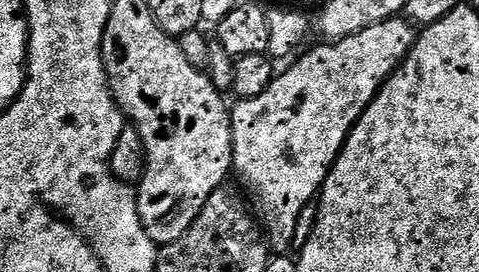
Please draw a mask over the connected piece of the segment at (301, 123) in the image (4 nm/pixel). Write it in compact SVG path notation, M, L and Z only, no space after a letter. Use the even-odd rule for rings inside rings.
M401 16L371 24L371 28L355 32L355 36L338 38L332 44L321 44L325 46L317 46L314 50L306 49L296 61L289 64L294 66L287 67L282 74L280 71L274 77L262 95L240 100L236 103L237 107L232 107L233 170L245 181L244 193L274 255L285 256L290 253L289 245L297 234L297 221L308 208L309 201L311 206L320 195L321 185L329 175L329 169L337 163L337 157L349 139L353 125L361 119L374 96L381 91L381 86L405 61L418 37L413 23Z

